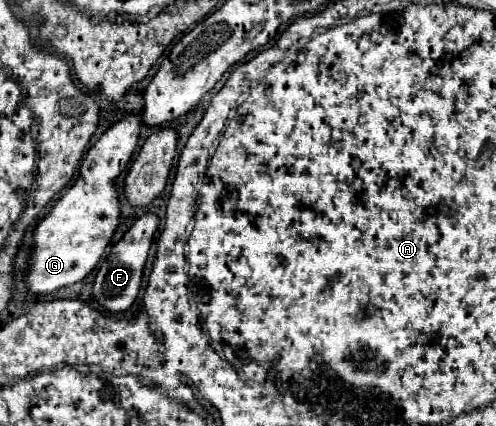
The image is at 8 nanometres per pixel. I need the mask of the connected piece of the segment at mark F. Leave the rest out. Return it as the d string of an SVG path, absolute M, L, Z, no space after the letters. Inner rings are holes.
M145 212L141 218L135 220L135 224L125 232L125 236L111 248L109 256L99 266L97 278L93 282L93 300L103 310L113 312L113 314L121 314L135 302L135 298L139 294L139 288L141 288L143 266L145 266L145 260L147 260L157 224L159 224L157 216L153 212Z

